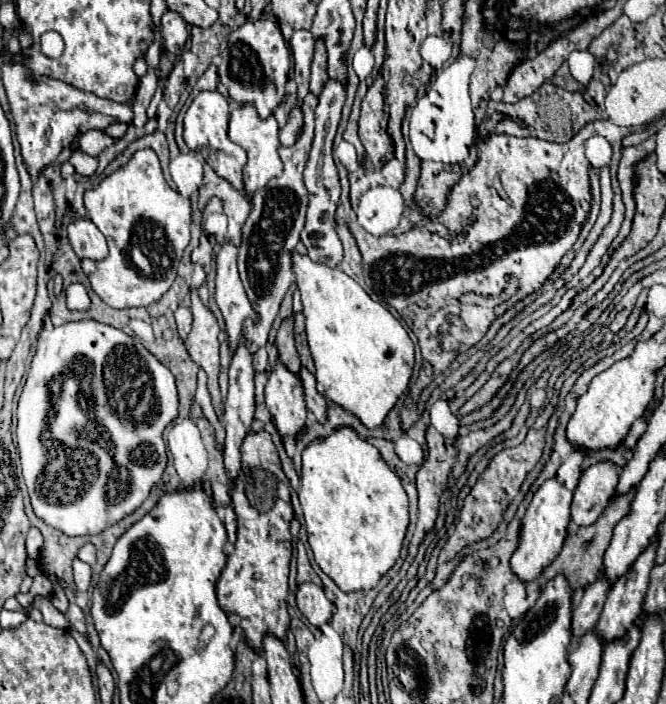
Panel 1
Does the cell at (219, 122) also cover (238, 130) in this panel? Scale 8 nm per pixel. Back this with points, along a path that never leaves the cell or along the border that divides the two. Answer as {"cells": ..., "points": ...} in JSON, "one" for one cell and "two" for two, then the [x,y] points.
{"cells":"two","points":[[232,107],[229,119],[229,137],[233,143],[237,143],[247,152],[248,157],[242,174],[244,192]]}

